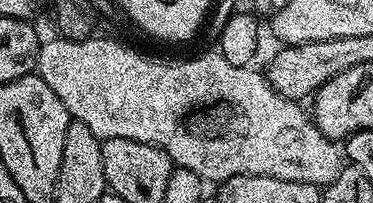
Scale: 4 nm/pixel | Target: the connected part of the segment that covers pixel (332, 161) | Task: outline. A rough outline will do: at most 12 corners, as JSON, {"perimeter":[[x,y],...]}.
{"perimeter":[[47,38],[36,74],[98,139],[221,185],[325,185],[339,144],[221,53]]}

